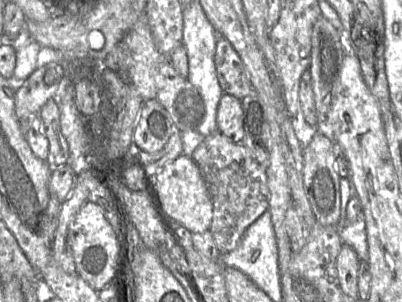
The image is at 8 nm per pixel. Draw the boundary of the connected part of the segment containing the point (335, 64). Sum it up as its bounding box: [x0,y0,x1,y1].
[310,17,343,128]

